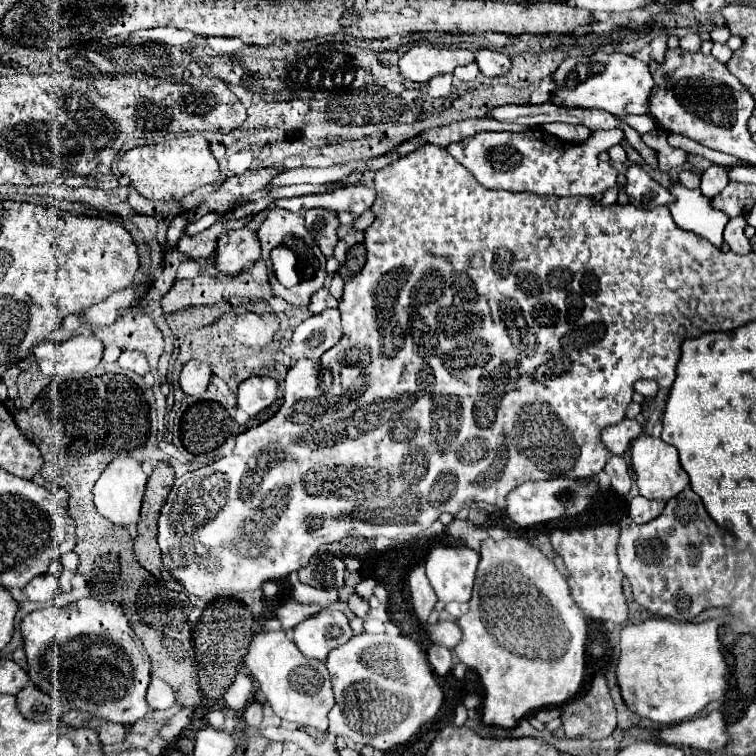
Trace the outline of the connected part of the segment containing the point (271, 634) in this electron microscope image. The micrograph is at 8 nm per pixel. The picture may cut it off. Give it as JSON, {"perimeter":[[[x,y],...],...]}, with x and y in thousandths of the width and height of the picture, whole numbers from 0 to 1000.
{"perimeter":[[[345,835],[335,843],[329,861],[321,872],[329,896],[340,901],[358,938],[374,951],[398,962],[417,962],[433,967],[433,943],[440,933],[438,901],[427,874],[406,872],[377,835]]]}

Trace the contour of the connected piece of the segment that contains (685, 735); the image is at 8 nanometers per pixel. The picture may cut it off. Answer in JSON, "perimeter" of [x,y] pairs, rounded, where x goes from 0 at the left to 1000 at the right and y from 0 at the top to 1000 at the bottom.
{"perimeter":[[[940,940],[898,959],[877,962],[872,967],[872,978],[888,985],[903,985],[927,993],[954,993],[964,983],[962,959],[954,940]]]}

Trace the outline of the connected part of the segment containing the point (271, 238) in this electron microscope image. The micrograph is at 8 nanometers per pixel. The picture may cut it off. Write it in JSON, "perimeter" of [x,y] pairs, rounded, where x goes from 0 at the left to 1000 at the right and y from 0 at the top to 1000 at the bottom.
{"perimeter":[[[361,274],[353,284],[353,290],[348,292],[348,298],[343,300],[343,319],[345,319],[345,329],[348,329],[348,345],[353,351],[358,351],[358,343],[356,343],[356,335],[358,335],[358,324],[377,324],[382,327],[390,340],[393,340],[393,361],[396,361],[396,374],[385,382],[377,382],[361,364],[361,358],[356,358],[356,372],[358,372],[358,380],[361,380],[361,388],[374,393],[382,403],[406,403],[406,398],[411,396],[411,390],[417,385],[422,385],[427,377],[430,377],[430,369],[433,369],[433,358],[430,358],[430,340],[425,335],[425,329],[419,327],[417,316],[406,308],[403,303],[403,295],[401,295],[401,287],[393,284],[393,282],[385,282],[385,279],[377,279],[377,276],[369,276],[369,274]]]}

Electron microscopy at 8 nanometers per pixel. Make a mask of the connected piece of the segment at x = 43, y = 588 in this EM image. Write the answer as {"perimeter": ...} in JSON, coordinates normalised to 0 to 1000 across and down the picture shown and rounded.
{"perimeter":[[[57,758],[46,766],[41,766],[30,779],[28,784],[38,792],[38,795],[54,795],[54,798],[62,798],[65,792],[70,792],[75,787],[75,763],[70,763],[67,758]]]}

